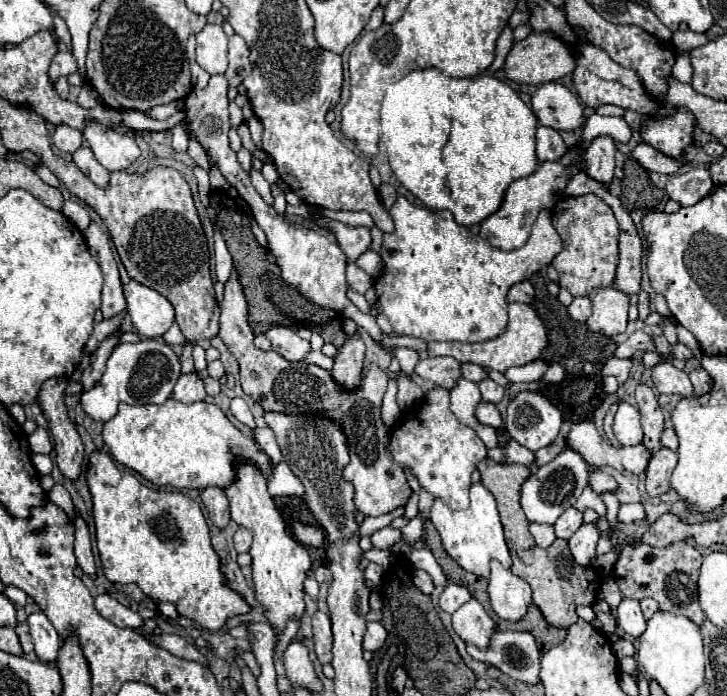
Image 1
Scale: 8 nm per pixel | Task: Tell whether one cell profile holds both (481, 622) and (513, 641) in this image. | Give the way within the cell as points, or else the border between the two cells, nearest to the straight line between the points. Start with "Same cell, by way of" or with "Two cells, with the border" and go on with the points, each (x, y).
Two cells, with the border (467, 645), (473, 644), (480, 650), (488, 649), (489, 645), (492, 645), (492, 636), (493, 633), (497, 632), (497, 629)

